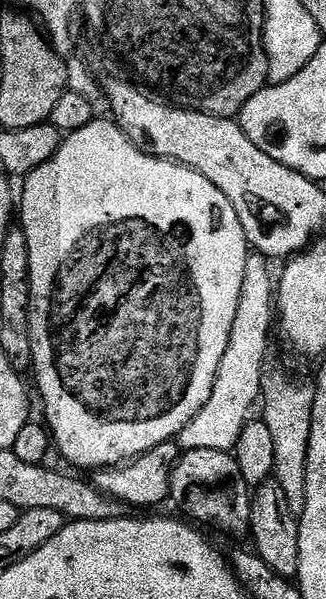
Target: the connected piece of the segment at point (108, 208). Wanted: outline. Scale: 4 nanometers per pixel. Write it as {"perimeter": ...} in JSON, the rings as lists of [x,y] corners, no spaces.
{"perimeter":[[[94,119],[87,126],[81,127],[75,132],[68,132],[63,139],[63,146],[57,151],[57,155],[49,163],[37,167],[37,171],[27,174],[23,185],[23,221],[21,227],[25,231],[25,239],[29,243],[29,271],[31,272],[31,334],[33,335],[33,374],[39,384],[39,393],[43,396],[43,409],[47,412],[45,424],[51,434],[54,448],[71,465],[79,469],[110,469],[122,466],[128,461],[135,460],[142,453],[148,453],[153,447],[161,443],[178,438],[178,435],[189,422],[193,420],[209,403],[209,395],[213,395],[213,383],[217,379],[217,367],[221,367],[221,359],[225,356],[225,347],[229,347],[229,331],[233,331],[233,318],[237,316],[237,303],[241,299],[241,283],[245,283],[245,263],[249,256],[247,236],[237,219],[237,211],[233,203],[213,183],[205,179],[205,175],[192,171],[189,167],[179,164],[177,161],[165,161],[161,157],[152,157],[138,149],[114,120],[100,121]]]}

